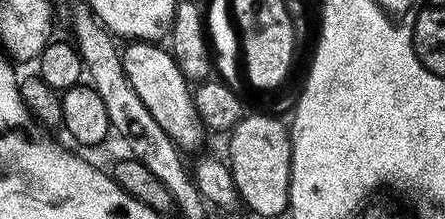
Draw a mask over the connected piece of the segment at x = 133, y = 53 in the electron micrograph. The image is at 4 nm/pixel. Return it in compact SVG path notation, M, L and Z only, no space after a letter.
M155 41L128 42L121 51L125 77L132 83L137 96L145 103L157 124L165 129L172 142L183 147L195 147L202 141L205 128L194 107L192 88L188 80L183 78L170 50L166 46L159 46L163 45Z

